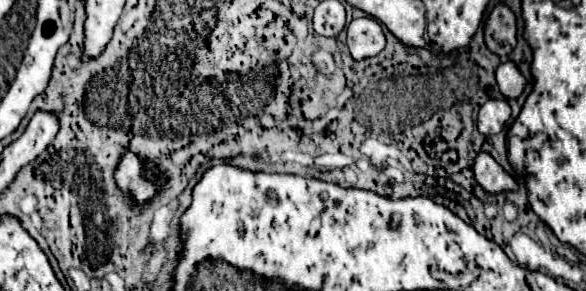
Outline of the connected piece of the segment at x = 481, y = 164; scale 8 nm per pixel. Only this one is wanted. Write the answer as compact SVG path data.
M479 154L473 166L477 182L491 194L517 190L517 182L489 154Z

